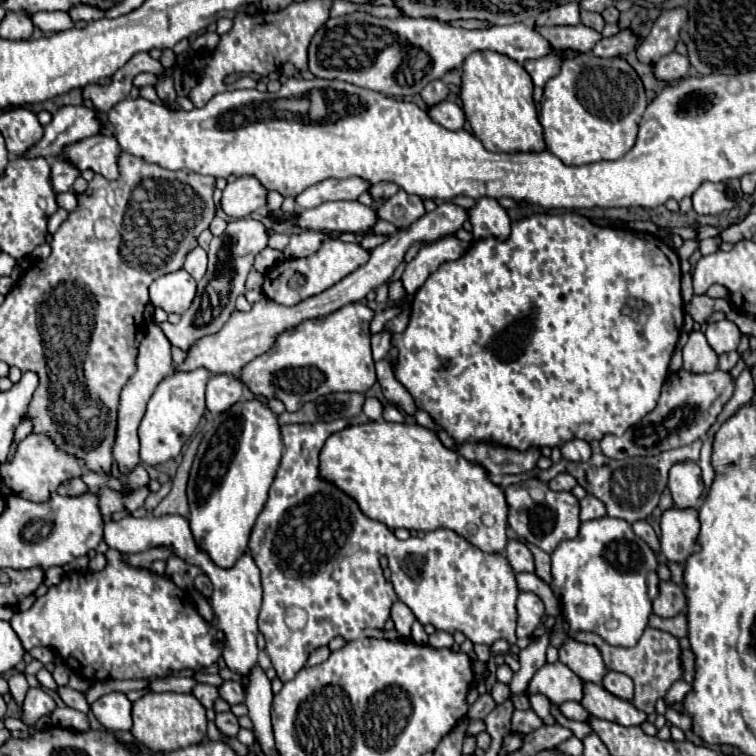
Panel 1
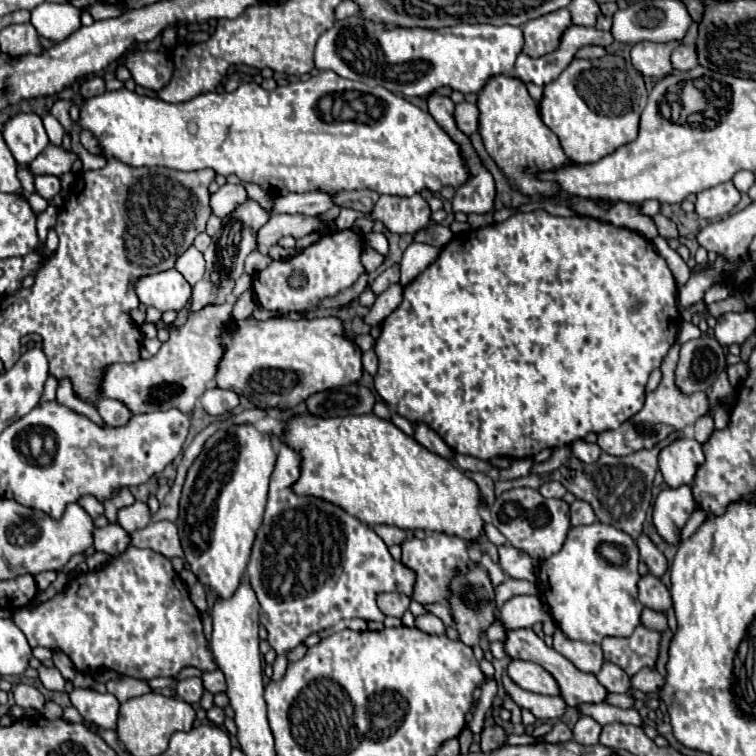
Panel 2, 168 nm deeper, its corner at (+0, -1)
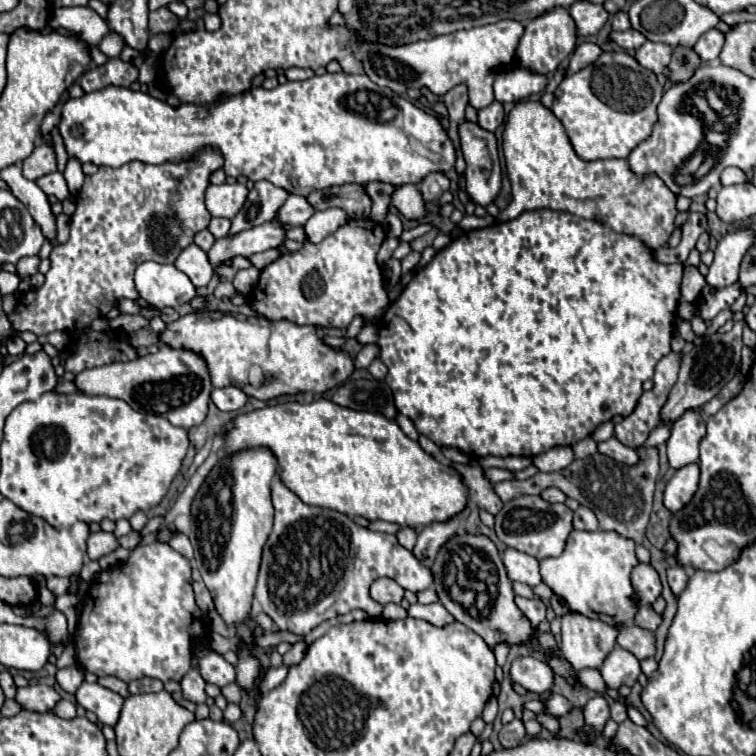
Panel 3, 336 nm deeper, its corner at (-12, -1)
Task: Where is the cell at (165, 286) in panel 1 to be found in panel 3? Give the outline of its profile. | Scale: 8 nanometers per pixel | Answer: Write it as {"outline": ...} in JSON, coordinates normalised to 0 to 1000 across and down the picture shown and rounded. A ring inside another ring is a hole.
{"outline":[[[201,345],[188,348],[180,353],[177,372],[185,393],[209,409],[235,409],[259,393],[259,380],[249,364],[235,358],[230,351],[212,351]]]}

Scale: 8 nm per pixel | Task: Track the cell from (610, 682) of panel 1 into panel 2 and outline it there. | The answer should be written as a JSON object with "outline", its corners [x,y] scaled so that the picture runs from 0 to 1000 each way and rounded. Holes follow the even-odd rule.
{"outline":[[[804,874],[796,880],[788,898],[802,914],[810,914],[810,917],[828,917],[833,911],[833,896],[828,893],[828,888]]]}

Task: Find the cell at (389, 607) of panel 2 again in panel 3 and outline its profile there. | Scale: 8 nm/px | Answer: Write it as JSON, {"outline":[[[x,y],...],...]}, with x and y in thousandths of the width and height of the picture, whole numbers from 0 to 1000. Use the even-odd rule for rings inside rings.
{"outline":[[[497,766],[497,771],[489,776],[489,787],[505,800],[529,798],[534,792],[534,779],[519,766]]]}

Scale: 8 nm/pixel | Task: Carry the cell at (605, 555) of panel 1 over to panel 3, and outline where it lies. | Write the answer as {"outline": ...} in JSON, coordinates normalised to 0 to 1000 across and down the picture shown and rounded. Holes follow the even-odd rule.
{"outline":[[[757,702],[741,737],[714,745],[720,771],[749,795],[751,806],[772,816],[794,819],[807,829],[825,829],[844,811],[844,790],[836,779],[836,753],[844,747],[841,718],[815,702]]]}

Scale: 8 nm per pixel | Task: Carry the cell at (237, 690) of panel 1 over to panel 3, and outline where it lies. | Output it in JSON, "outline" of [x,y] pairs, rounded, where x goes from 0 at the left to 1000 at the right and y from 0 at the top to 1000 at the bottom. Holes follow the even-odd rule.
{"outline":[[[278,864],[278,866],[267,869],[262,874],[262,882],[265,882],[265,893],[270,896],[272,903],[283,903],[288,909],[299,909],[299,906],[310,903],[310,896],[312,896],[310,882],[304,877],[299,877],[296,869],[288,864]]]}

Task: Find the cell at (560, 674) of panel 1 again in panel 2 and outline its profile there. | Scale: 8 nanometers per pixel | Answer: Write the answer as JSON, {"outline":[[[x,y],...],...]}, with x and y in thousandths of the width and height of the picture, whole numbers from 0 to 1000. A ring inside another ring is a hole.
{"outline":[[[675,874],[672,880],[672,896],[688,906],[690,911],[701,917],[714,917],[714,919],[741,919],[738,903],[730,898],[730,893],[717,885],[714,880],[704,874]]]}

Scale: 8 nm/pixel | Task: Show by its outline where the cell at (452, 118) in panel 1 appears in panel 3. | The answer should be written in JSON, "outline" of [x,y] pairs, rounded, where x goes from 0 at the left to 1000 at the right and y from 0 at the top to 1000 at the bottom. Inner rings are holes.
{"outline":[[[653,134],[651,139],[632,147],[632,165],[643,173],[656,173],[667,163],[667,155],[669,155],[669,149],[667,149],[664,136]]]}

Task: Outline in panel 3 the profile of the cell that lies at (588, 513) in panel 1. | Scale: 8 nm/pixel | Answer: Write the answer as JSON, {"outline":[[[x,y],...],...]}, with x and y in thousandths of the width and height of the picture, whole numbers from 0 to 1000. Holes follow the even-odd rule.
{"outline":[[[765,671],[759,676],[759,700],[772,700],[772,702],[791,702],[791,687],[783,673],[778,671]]]}

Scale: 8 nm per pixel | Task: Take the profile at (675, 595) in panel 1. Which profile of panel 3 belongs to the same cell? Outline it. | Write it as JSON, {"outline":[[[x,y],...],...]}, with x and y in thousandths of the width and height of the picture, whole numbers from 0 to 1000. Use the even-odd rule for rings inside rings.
{"outline":[[[847,745],[844,750],[839,750],[836,774],[841,776],[841,787],[849,800],[854,800],[854,798],[862,800],[876,787],[876,769],[862,747]]]}

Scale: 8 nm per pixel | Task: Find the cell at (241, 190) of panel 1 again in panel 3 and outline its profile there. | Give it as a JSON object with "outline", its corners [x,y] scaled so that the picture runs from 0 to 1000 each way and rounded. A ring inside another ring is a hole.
{"outline":[[[317,242],[278,245],[272,253],[272,274],[280,282],[280,287],[307,290],[320,276],[325,261],[328,261],[325,245]]]}

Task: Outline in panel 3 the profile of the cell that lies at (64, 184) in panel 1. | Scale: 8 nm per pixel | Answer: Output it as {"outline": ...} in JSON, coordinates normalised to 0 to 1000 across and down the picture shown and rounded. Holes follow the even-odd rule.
{"outline":[[[79,226],[69,229],[69,231],[58,231],[53,234],[50,239],[50,247],[61,255],[61,258],[71,258],[77,266],[85,266],[93,255],[90,255],[90,245],[87,245],[87,237]]]}

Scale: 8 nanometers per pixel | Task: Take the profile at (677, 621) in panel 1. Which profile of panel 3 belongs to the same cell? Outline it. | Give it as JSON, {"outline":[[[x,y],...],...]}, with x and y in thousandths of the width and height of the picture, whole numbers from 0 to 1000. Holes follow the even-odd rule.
{"outline":[[[849,800],[847,808],[844,808],[844,813],[841,813],[841,819],[839,819],[839,824],[847,827],[847,829],[852,829],[852,832],[868,835],[870,827],[876,824],[876,813],[870,813],[870,811],[862,806],[862,800]]]}

